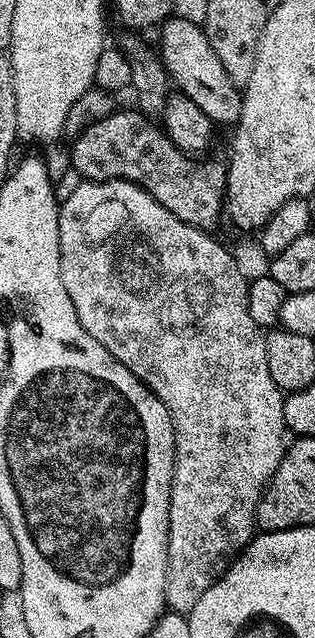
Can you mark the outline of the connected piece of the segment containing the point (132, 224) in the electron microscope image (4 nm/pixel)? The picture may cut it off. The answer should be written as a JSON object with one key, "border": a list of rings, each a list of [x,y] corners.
{"border":[[[113,178],[110,182],[93,182],[90,180],[80,181],[80,186],[68,196],[59,206],[59,278],[65,280],[65,292],[67,293],[67,301],[73,304],[75,316],[81,320],[83,332],[87,334],[92,342],[101,344],[101,348],[105,348],[114,358],[119,361],[125,368],[129,368],[129,372],[133,376],[137,376],[140,382],[144,382],[148,391],[154,397],[161,400],[161,404],[165,404],[165,408],[171,417],[171,423],[175,429],[175,471],[173,472],[173,480],[171,481],[171,503],[169,504],[169,532],[167,533],[167,571],[165,572],[165,600],[167,601],[166,609],[176,614],[184,616],[191,613],[193,604],[197,604],[197,600],[201,600],[201,596],[205,596],[205,592],[209,592],[209,588],[217,579],[227,571],[228,566],[239,557],[239,553],[249,545],[252,538],[257,533],[255,524],[255,509],[259,507],[259,498],[263,495],[263,489],[267,487],[267,482],[273,476],[273,472],[277,472],[277,468],[283,459],[283,451],[285,449],[281,440],[281,432],[284,430],[283,425],[283,399],[284,391],[280,390],[277,384],[273,384],[273,376],[269,376],[269,364],[265,361],[265,344],[263,343],[265,334],[260,326],[253,320],[253,316],[249,316],[249,300],[247,299],[247,288],[249,285],[248,275],[243,275],[241,267],[235,263],[235,258],[206,230],[198,230],[195,226],[185,224],[185,220],[181,220],[177,216],[173,216],[173,212],[169,212],[149,193],[148,190],[142,190],[140,186],[136,186],[134,182],[125,182],[121,178]]]}

